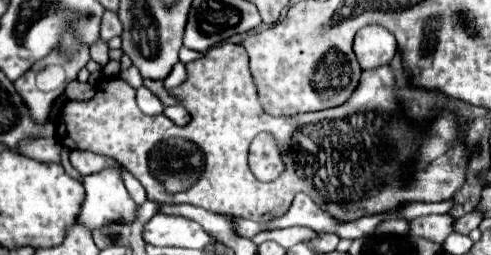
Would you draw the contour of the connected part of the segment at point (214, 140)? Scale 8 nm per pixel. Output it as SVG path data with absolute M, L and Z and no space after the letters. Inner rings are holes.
M221 42L205 52L201 60L187 64L189 78L185 84L175 88L171 94L181 98L191 112L191 122L187 126L173 124L165 114L147 116L137 108L135 90L117 78L103 78L97 84L95 96L91 100L69 100L61 108L57 120L57 138L71 150L89 150L101 156L109 156L117 160L123 168L127 168L147 190L147 198L157 198L157 202L169 204L195 204L207 208L211 212L227 212L237 218L269 222L287 212L293 196L301 190L317 200L321 206L339 218L339 220L355 220L369 214L379 214L383 210L393 208L399 202L441 202L449 200L455 194L467 174L467 162L471 152L459 140L461 130L455 124L453 114L439 114L427 132L415 132L399 108L395 100L395 78L389 66L365 70L361 74L361 82L351 94L351 98L329 110L297 114L291 118L273 118L261 110L257 88L253 86L249 72L249 56L241 44ZM269 130L275 134L283 162L287 166L285 174L281 174L273 182L259 182L250 171L248 163L249 147L253 136ZM413 156L415 178L407 184L401 180L401 166L407 164Z

